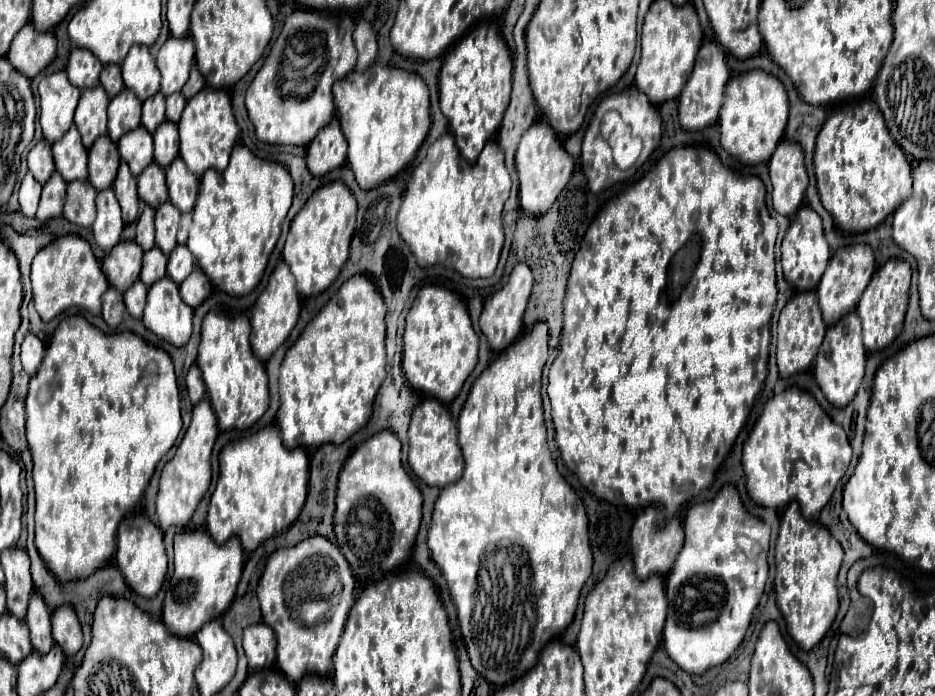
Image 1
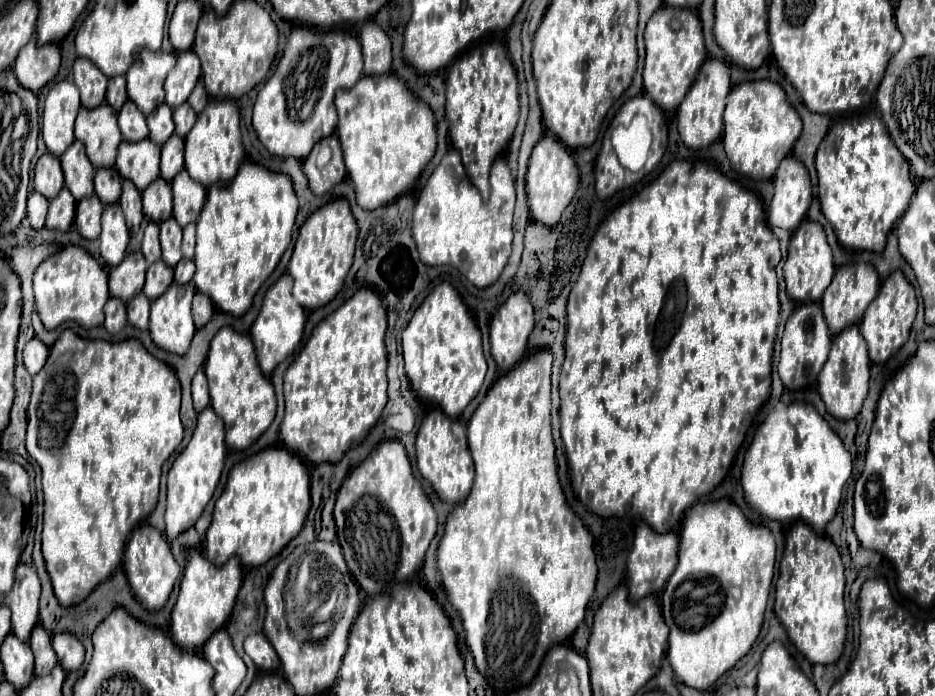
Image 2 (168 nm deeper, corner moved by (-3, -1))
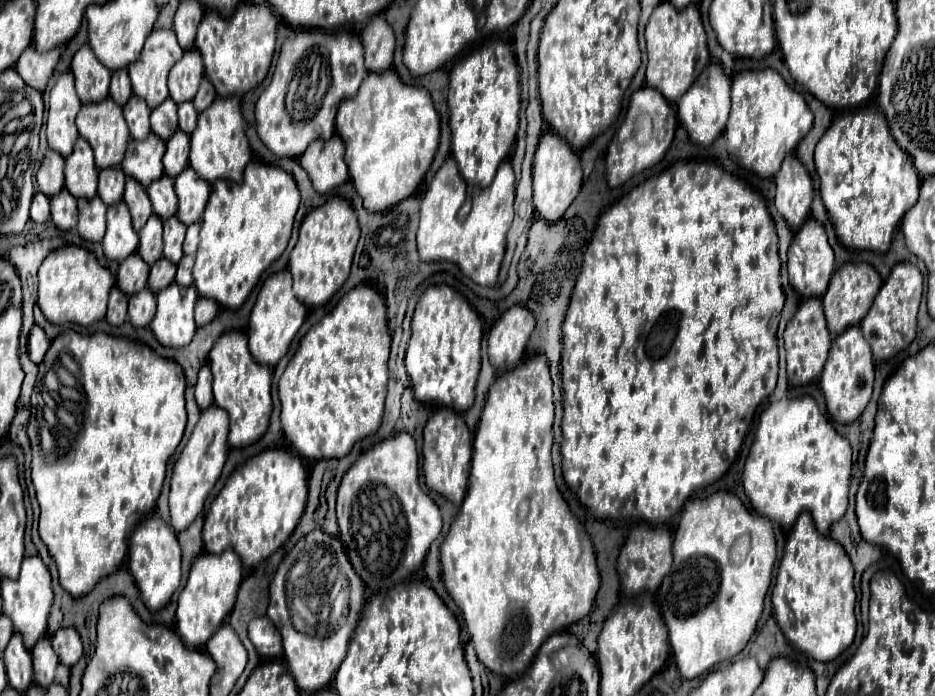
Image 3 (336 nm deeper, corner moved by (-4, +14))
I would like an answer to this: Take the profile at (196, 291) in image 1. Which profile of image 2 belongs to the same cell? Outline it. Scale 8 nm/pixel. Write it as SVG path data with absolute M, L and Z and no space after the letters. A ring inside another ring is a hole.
M196 292L194 300L192 300L192 316L194 316L194 322L198 324L198 328L202 328L202 324L206 324L212 314L214 314L214 304L212 304L210 296Z

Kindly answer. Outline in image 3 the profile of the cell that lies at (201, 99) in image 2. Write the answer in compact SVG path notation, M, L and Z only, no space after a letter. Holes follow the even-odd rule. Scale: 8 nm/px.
M203 79L201 81L201 87L199 87L199 93L195 95L195 101L193 101L193 105L195 105L195 109L197 111L203 111L203 109L207 109L213 101L215 101L215 89L213 89L213 85L207 81L207 79Z

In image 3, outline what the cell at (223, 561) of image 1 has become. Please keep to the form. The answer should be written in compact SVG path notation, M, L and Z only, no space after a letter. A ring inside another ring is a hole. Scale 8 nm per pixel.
M231 549L219 555L201 553L193 561L187 585L183 587L177 605L177 633L181 635L187 647L201 649L211 639L211 635L223 625L223 619L231 613L235 605L241 579L243 579L243 563L239 561L237 553L231 553Z

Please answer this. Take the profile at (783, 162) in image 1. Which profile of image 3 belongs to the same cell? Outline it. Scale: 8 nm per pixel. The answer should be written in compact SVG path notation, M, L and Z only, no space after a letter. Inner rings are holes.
M791 153L785 157L779 173L775 175L775 207L785 219L789 229L795 233L809 217L813 201L813 183L801 161Z

